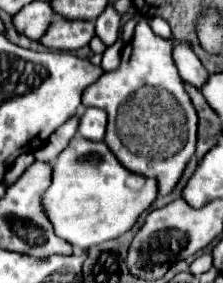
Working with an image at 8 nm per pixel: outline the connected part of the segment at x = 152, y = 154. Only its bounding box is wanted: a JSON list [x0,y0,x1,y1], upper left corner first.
[82,20,198,196]

